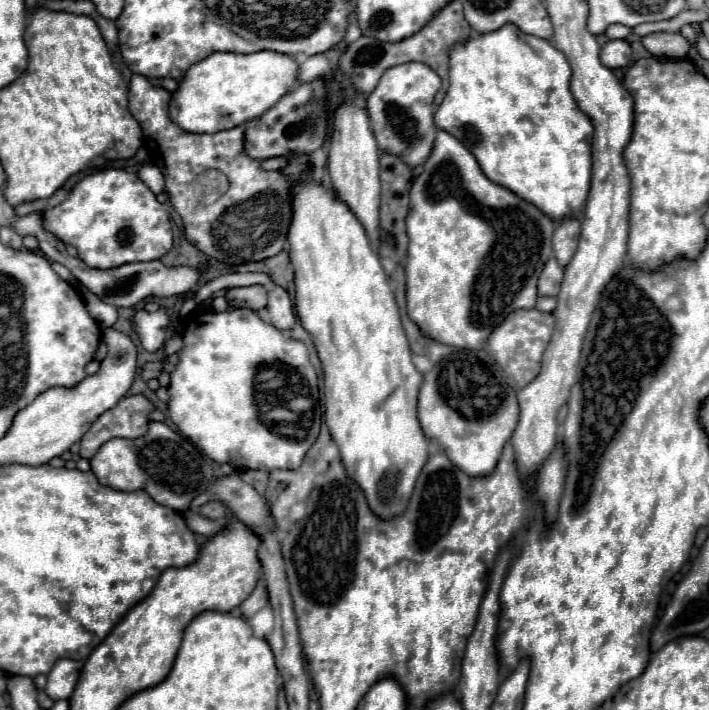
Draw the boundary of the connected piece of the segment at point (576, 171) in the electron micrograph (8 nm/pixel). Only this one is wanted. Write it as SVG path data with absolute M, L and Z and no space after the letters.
M508 23L508 25L500 27L498 31L470 37L466 43L458 43L454 47L454 51L450 53L450 87L446 91L446 97L444 97L442 105L438 107L438 111L434 115L436 127L452 133L454 137L458 137L458 141L462 141L470 149L470 153L478 159L478 165L480 165L482 173L490 181L506 187L508 191L512 191L520 199L532 203L544 215L548 215L556 225L560 225L566 219L580 219L584 215L584 205L586 205L586 197L588 197L588 191L590 191L590 169L592 169L590 143L592 143L594 127L592 127L590 117L578 109L578 105L576 105L576 101L574 101L574 97L570 93L570 77L572 77L572 69L570 69L566 57L558 49L554 49L548 41L532 37L532 35L526 35L518 27Z

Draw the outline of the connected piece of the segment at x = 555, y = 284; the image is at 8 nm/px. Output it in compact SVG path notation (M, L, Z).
M550 259L538 279L538 295L540 297L556 297L558 287L562 285L562 277L564 277L564 269L558 267L556 259Z

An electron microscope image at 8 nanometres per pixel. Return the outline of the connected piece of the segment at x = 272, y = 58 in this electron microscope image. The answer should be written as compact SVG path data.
M256 51L250 55L212 53L186 71L178 91L170 101L170 117L184 131L216 133L244 125L272 109L288 87L298 79L298 61L276 51Z

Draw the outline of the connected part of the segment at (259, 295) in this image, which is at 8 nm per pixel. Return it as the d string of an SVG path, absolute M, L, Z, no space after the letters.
M262 285L252 287L236 287L226 293L226 301L234 309L250 309L260 311L266 307L266 289Z

